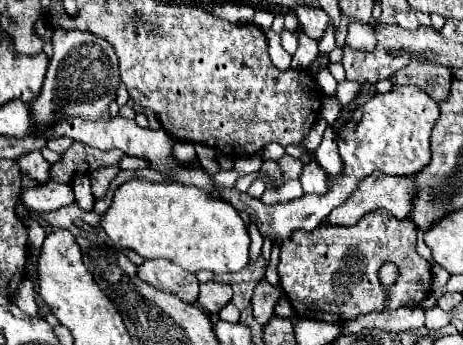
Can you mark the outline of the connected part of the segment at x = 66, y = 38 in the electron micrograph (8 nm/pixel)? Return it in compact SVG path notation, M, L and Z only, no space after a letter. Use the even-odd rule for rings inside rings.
M55 28L53 58L45 74L43 90L31 104L33 120L43 130L45 126L61 118L73 118L73 116L83 116L87 120L109 118L107 106L115 98L119 82L121 80L119 80L117 54L107 40L81 30Z

